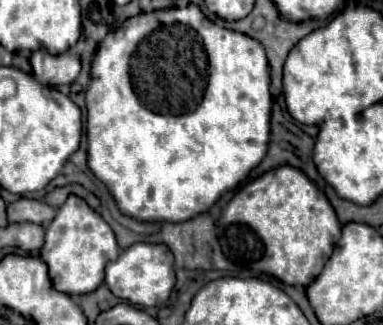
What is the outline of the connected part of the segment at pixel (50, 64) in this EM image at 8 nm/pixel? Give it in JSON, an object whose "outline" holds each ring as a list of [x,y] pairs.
{"outline":[[[41,49],[41,51],[35,51],[29,61],[33,67],[33,77],[47,87],[73,83],[81,71],[79,59],[75,59],[71,53],[49,55],[47,51]]]}

